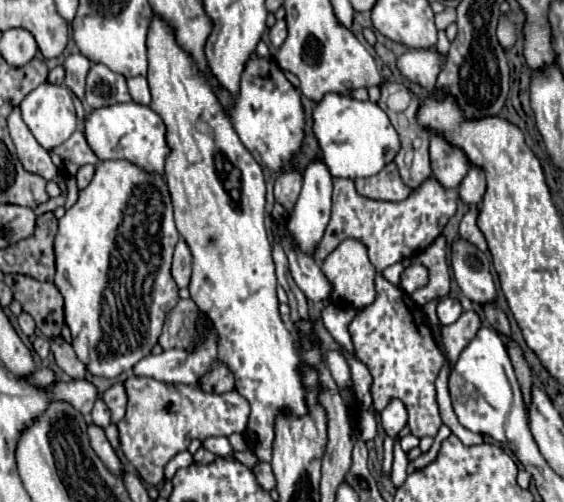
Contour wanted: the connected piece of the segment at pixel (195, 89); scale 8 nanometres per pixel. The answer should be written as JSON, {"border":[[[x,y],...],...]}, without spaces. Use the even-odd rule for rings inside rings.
{"border":[[[154,16],[152,20],[152,26],[150,26],[150,32],[148,32],[148,84],[150,84],[150,94],[152,94],[152,102],[150,102],[150,108],[164,120],[166,128],[168,128],[168,146],[170,146],[170,156],[166,160],[166,184],[168,184],[168,190],[170,190],[170,196],[172,196],[172,206],[174,206],[174,220],[176,220],[176,228],[178,232],[184,236],[186,244],[190,246],[192,250],[192,256],[194,256],[194,264],[192,264],[192,282],[190,282],[190,294],[192,294],[192,300],[198,304],[200,310],[204,310],[204,314],[210,318],[210,322],[214,324],[214,328],[218,330],[218,362],[226,364],[228,370],[232,372],[234,380],[236,380],[236,390],[238,394],[242,394],[250,406],[252,406],[252,412],[250,412],[250,420],[248,420],[248,428],[246,428],[246,436],[252,440],[254,444],[254,454],[258,456],[260,462],[270,462],[272,458],[272,442],[274,442],[274,418],[278,412],[284,412],[284,410],[292,410],[294,414],[298,416],[304,416],[308,412],[308,406],[306,406],[306,392],[304,392],[304,386],[300,382],[300,354],[298,354],[298,348],[296,348],[296,340],[294,336],[286,330],[282,318],[280,318],[280,312],[278,312],[278,298],[276,298],[276,274],[274,274],[274,262],[272,262],[272,248],[270,248],[270,242],[268,242],[268,234],[266,234],[266,224],[264,224],[264,206],[266,206],[266,186],[264,186],[264,174],[262,174],[262,168],[260,164],[252,158],[252,154],[242,146],[238,134],[234,132],[230,120],[226,118],[226,114],[222,114],[222,106],[218,102],[218,98],[214,96],[212,88],[208,86],[208,82],[198,74],[196,66],[192,64],[190,56],[176,44],[174,40],[174,32],[172,28],[160,20],[158,16]]]}

